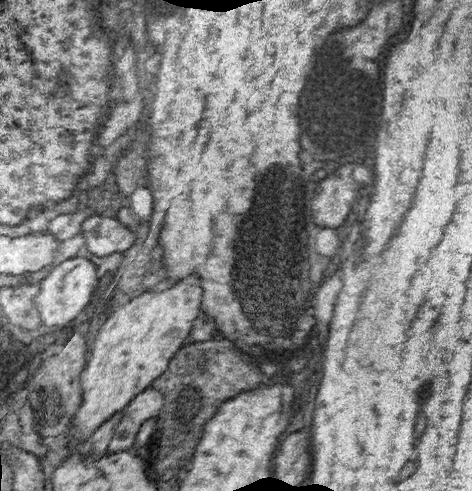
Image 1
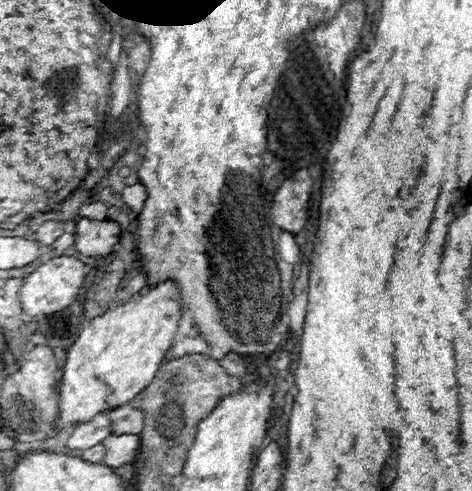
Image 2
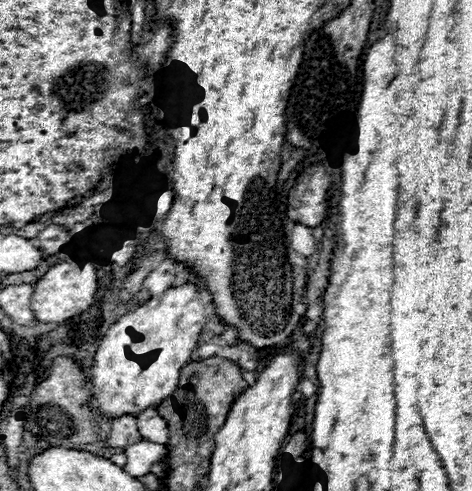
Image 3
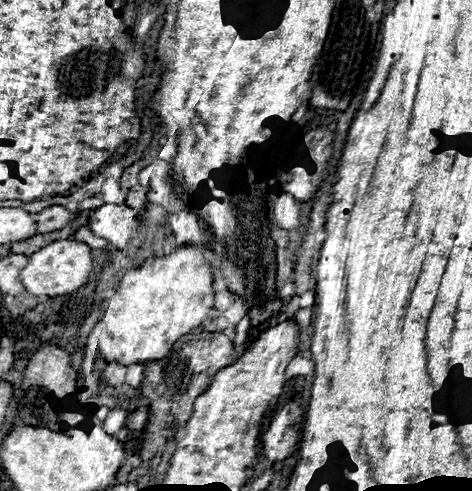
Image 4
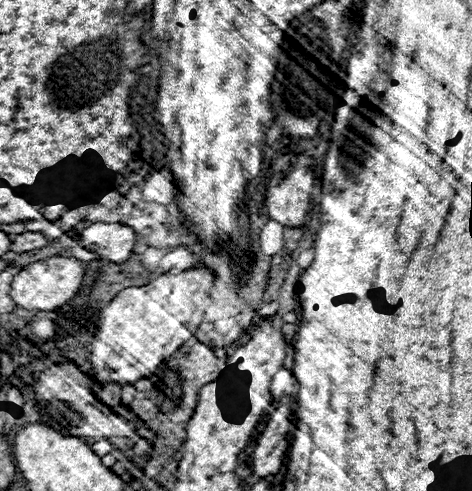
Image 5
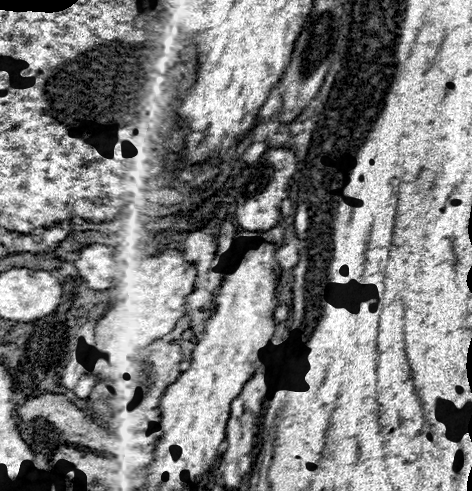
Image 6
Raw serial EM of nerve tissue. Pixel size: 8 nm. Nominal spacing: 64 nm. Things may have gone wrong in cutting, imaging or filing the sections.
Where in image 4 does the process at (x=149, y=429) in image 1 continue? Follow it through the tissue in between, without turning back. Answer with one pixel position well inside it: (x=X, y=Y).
(x=118, y=417)

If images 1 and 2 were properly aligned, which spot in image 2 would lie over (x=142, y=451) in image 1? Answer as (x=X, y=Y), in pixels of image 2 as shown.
(x=123, y=468)

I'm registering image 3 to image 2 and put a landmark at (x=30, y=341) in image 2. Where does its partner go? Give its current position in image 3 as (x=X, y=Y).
(x=49, y=350)

